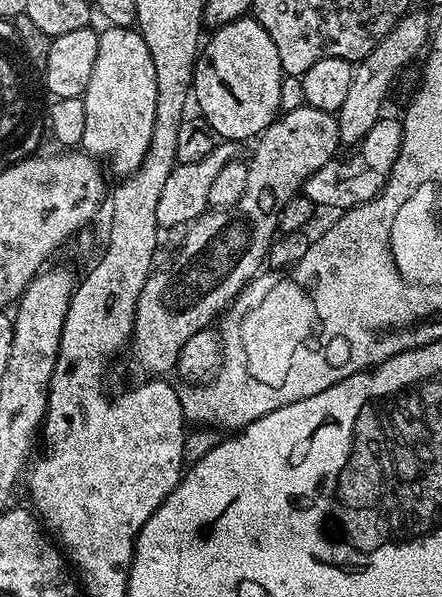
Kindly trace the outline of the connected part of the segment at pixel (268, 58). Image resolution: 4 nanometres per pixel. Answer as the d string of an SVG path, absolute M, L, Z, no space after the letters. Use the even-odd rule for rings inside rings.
M244 18L234 20L228 24L218 25L214 29L215 32L211 37L206 37L205 43L202 45L199 56L195 60L195 83L193 85L193 100L194 103L199 103L197 108L198 115L205 117L209 122L209 126L213 126L216 137L222 138L227 142L248 142L254 141L260 132L264 132L271 123L274 122L276 116L280 115L279 99L281 98L281 82L284 78L283 67L281 66L281 58L277 58L277 46L273 46L273 38L269 38L269 34L263 27L258 24L254 18Z

